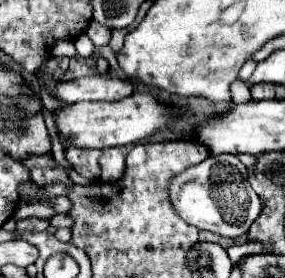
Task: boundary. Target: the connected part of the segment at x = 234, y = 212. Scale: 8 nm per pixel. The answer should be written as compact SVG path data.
M224 154L224 160L222 156L210 156L192 170L172 178L170 198L180 218L198 230L208 230L222 238L240 238L246 234L262 210L260 198L248 182L248 170L232 154Z

